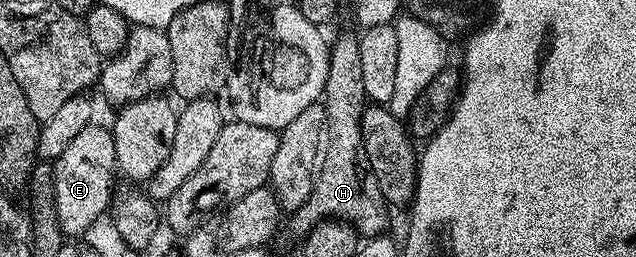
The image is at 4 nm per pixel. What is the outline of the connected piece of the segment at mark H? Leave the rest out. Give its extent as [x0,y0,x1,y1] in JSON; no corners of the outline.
[289,34,388,240]

